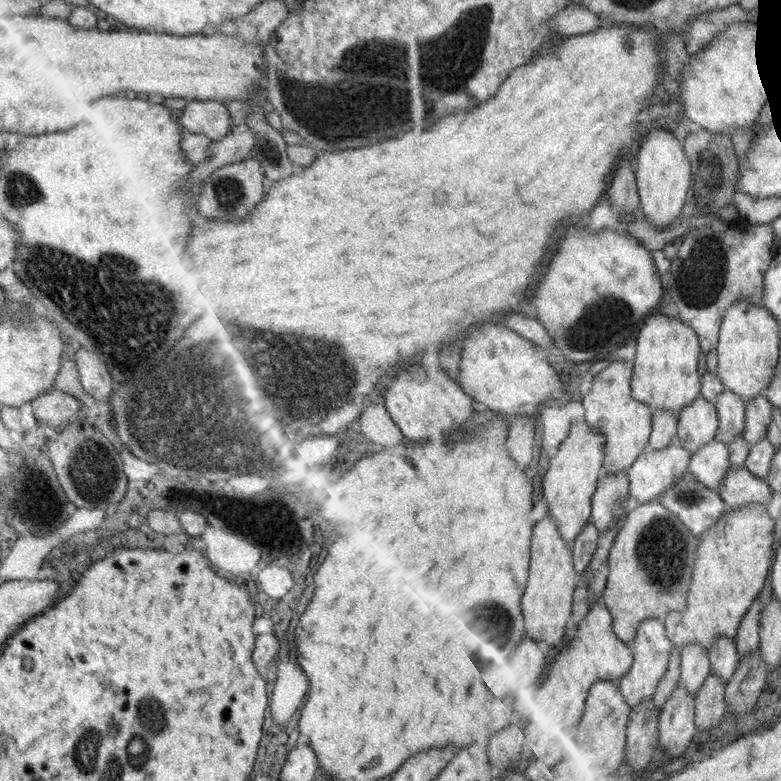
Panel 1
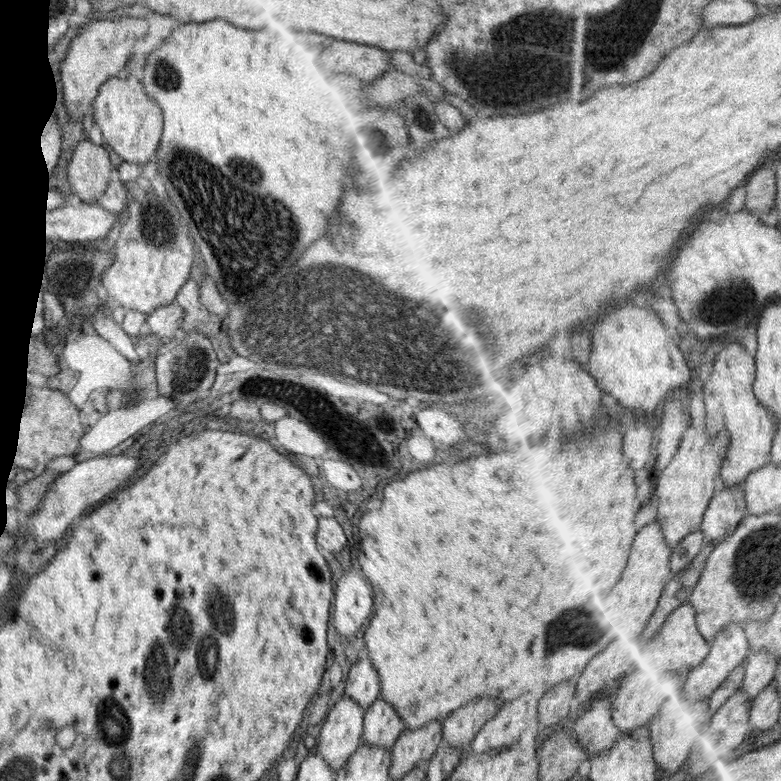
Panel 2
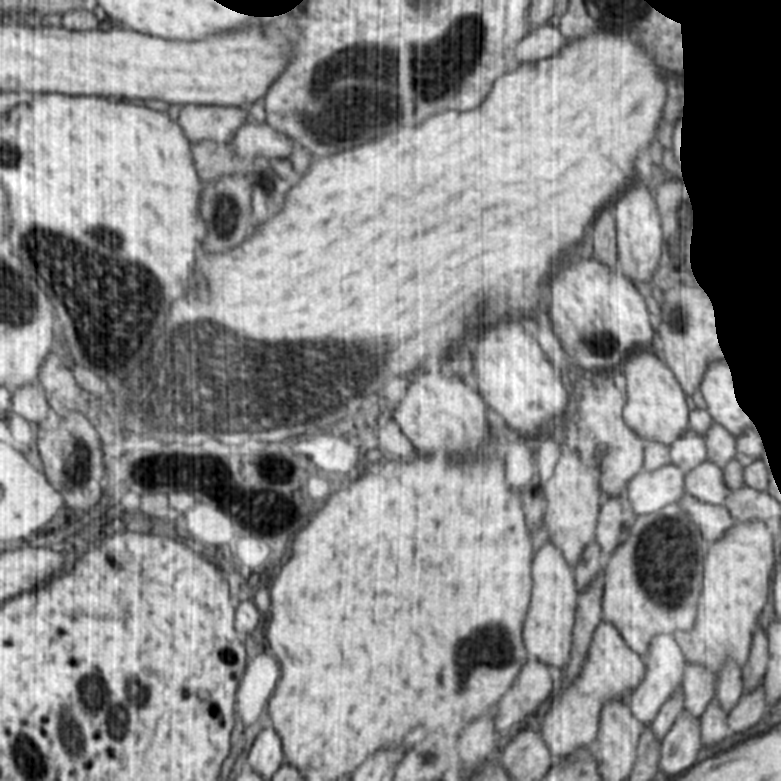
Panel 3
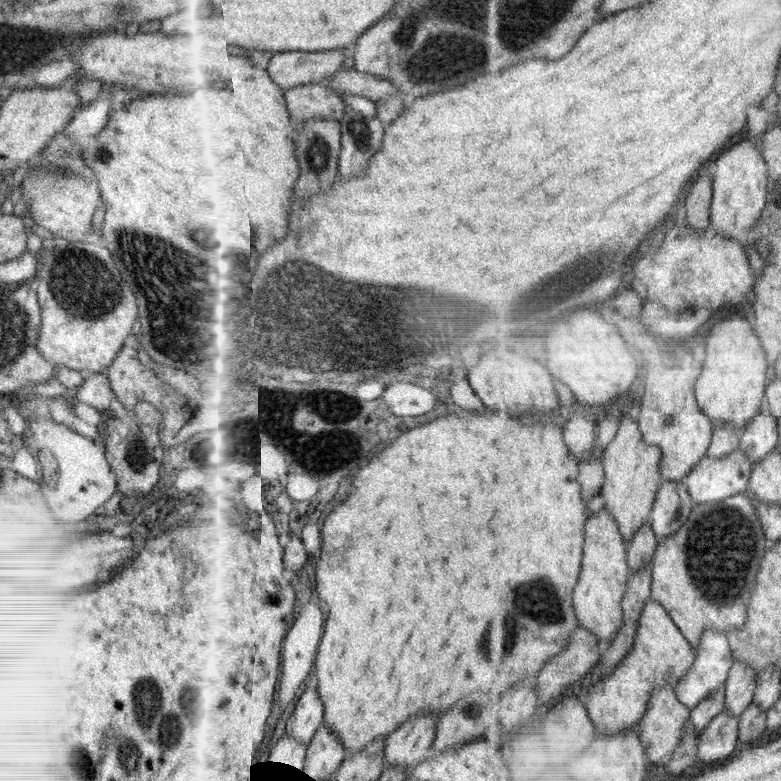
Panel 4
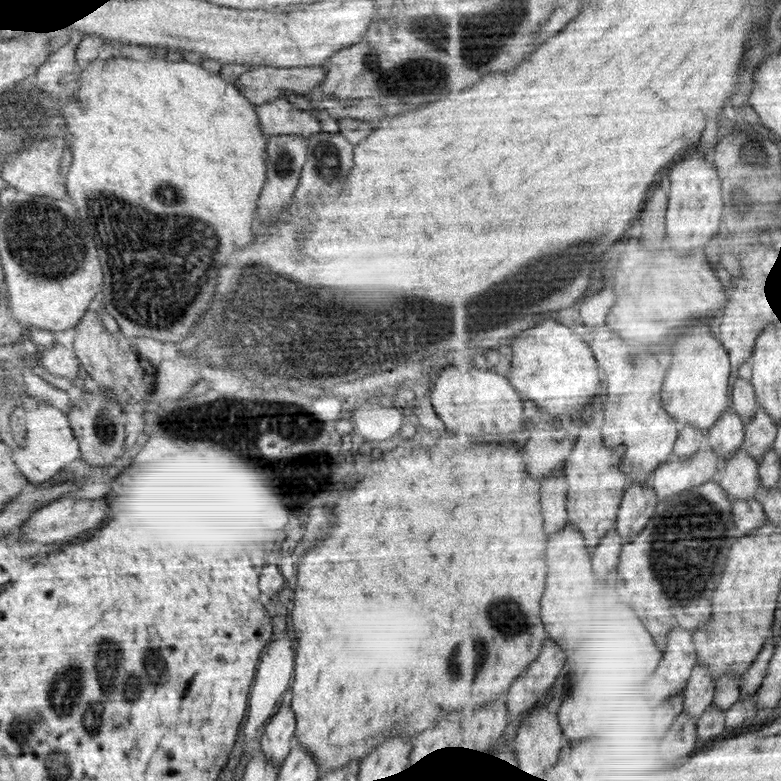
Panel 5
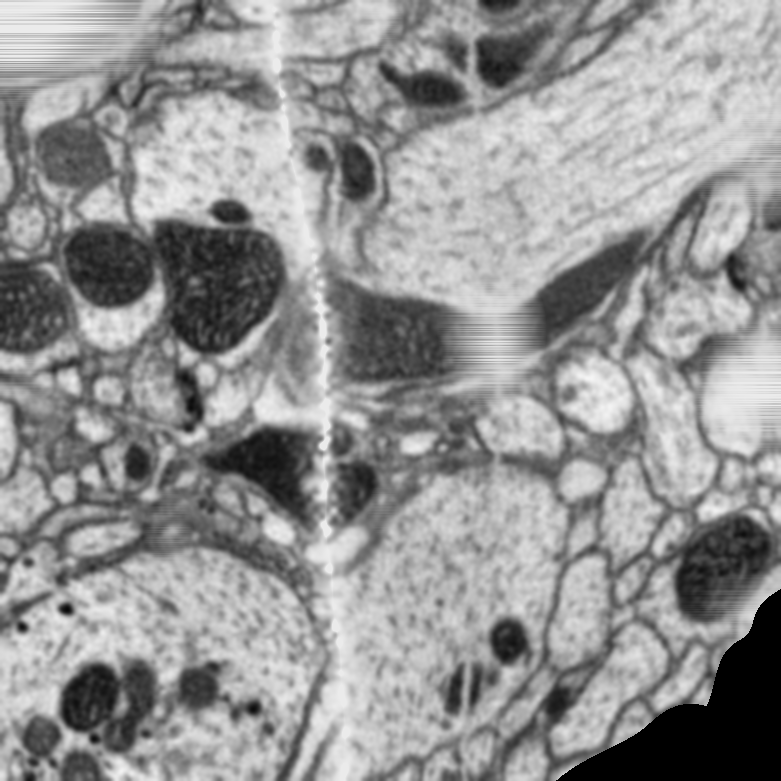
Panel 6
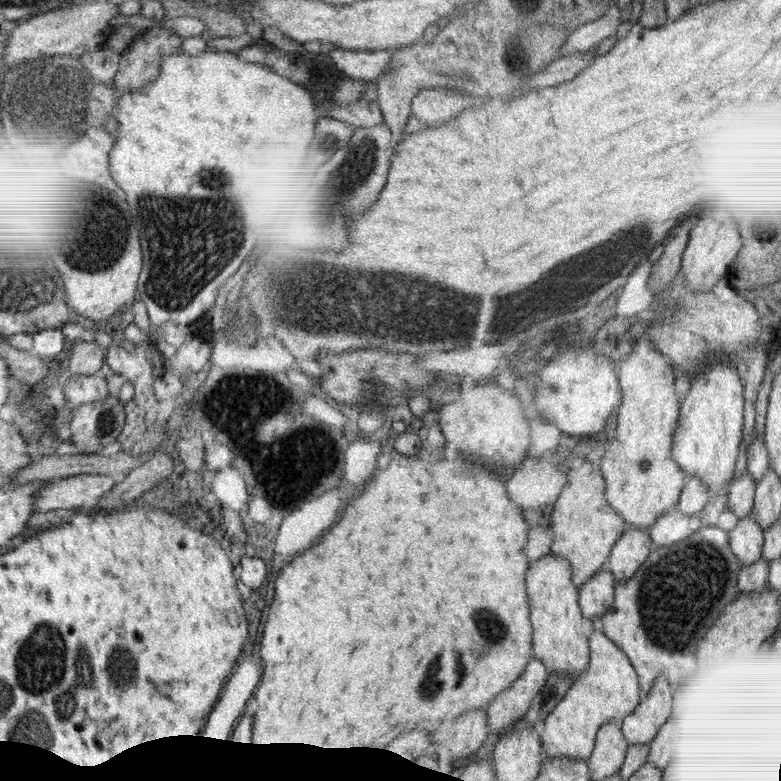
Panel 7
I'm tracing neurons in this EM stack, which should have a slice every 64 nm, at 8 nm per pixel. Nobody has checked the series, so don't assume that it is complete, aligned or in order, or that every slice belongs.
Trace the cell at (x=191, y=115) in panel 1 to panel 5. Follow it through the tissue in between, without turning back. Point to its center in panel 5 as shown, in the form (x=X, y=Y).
(x=260, y=85)

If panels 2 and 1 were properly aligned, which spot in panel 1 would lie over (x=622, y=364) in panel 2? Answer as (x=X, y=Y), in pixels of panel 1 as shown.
(x=498, y=385)

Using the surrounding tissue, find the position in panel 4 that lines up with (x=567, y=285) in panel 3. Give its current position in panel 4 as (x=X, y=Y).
(x=649, y=253)

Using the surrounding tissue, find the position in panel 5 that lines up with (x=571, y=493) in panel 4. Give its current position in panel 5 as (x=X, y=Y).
(x=533, y=503)

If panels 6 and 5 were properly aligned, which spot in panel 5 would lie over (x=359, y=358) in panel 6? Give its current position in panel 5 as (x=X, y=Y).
(x=314, y=350)

